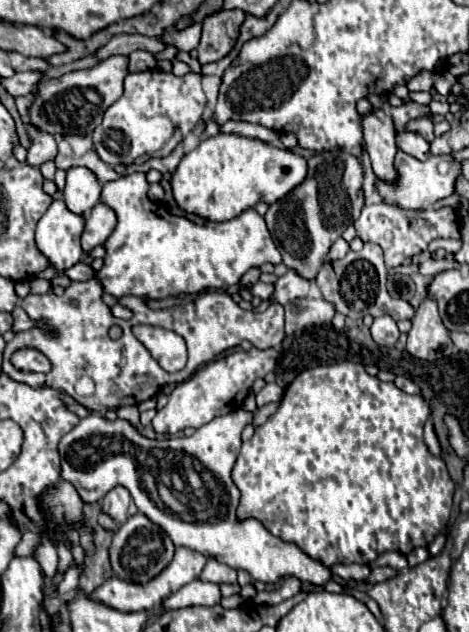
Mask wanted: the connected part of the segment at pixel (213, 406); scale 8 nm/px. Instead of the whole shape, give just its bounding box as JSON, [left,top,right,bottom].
[153,349,277,433]

